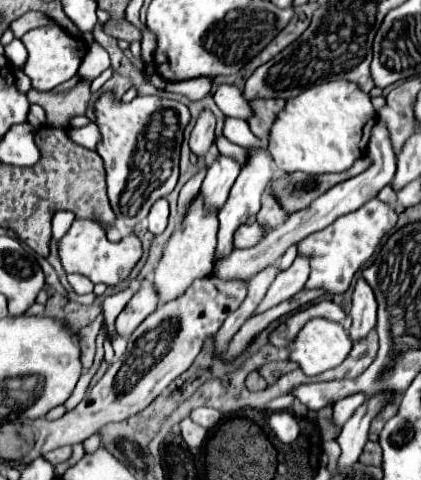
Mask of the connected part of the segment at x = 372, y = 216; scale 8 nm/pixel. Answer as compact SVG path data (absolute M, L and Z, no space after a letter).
M371 199L361 209L335 219L329 227L311 233L297 243L297 253L309 257L311 275L305 289L325 289L327 295L341 295L351 287L355 273L371 259L383 237L387 237L397 225L397 213L393 207L379 199Z

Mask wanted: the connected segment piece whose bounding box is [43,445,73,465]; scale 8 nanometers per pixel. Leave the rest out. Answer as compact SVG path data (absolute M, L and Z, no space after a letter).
M65 445L65 447L59 447L59 449L53 449L51 453L47 453L47 455L43 455L45 459L49 459L51 463L63 463L63 461L67 461L69 457L71 457L71 453L73 453L73 449L69 447L69 445Z

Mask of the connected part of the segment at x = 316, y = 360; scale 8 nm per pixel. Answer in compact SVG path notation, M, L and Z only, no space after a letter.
M311 319L299 331L293 345L295 345L295 349L291 351L291 361L299 363L299 367L303 369L305 375L319 375L327 369L341 365L347 359L347 355L353 349L353 339L349 337L349 331L343 329L341 323L333 323L333 321L327 321L327 319Z

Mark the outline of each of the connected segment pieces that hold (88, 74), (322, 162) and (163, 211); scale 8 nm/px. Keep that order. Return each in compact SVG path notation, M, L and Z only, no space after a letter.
M93 43L91 49L87 49L87 55L83 57L83 63L79 67L79 75L81 75L81 79L93 81L105 69L109 69L109 55L105 49L101 49L99 43Z
M351 81L321 83L287 101L271 127L269 153L285 173L303 171L307 175L323 175L345 171L355 163L355 159L365 155L371 127L375 123L377 113L371 107L369 95L357 89L357 85Z
M159 199L153 207L151 207L151 213L149 213L149 231L153 235L159 235L165 231L167 227L167 217L169 217L169 203L167 199Z

